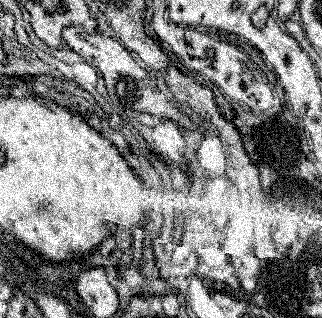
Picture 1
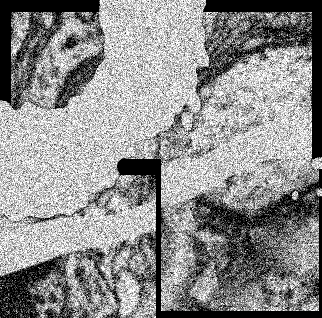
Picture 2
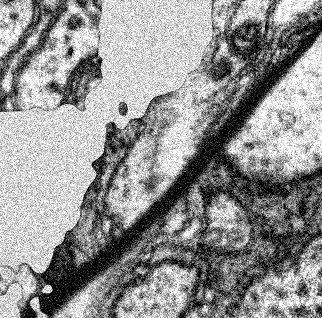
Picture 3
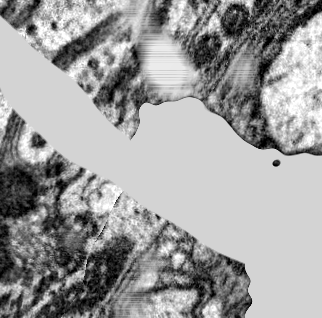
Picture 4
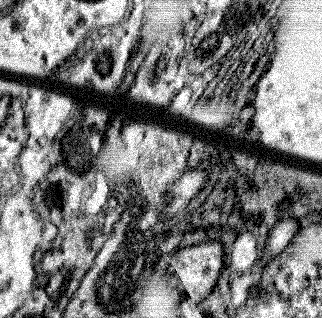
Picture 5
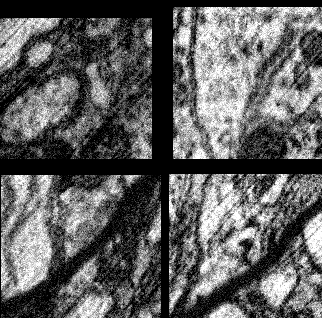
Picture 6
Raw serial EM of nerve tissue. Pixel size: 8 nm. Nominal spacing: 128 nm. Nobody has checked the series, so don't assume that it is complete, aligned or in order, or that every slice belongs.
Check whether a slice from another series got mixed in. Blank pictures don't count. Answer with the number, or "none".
none

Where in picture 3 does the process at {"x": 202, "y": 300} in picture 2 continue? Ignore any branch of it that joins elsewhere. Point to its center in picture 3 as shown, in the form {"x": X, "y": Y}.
{"x": 228, "y": 224}

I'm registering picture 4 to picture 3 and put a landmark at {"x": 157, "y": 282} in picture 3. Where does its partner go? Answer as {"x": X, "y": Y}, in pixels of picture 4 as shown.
{"x": 151, "y": 311}

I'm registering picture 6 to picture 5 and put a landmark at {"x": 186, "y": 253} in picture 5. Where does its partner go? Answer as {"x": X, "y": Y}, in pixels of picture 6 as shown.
{"x": 32, "y": 94}

